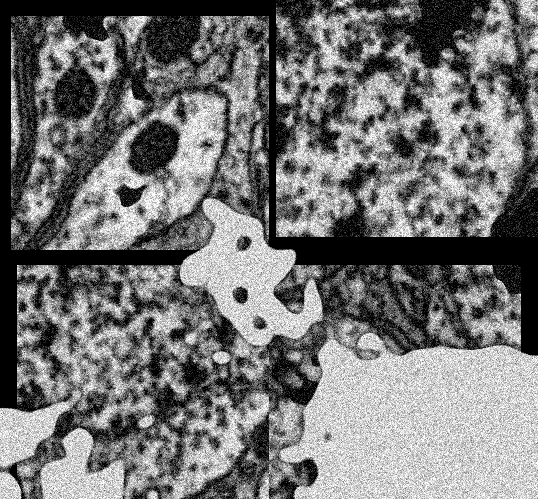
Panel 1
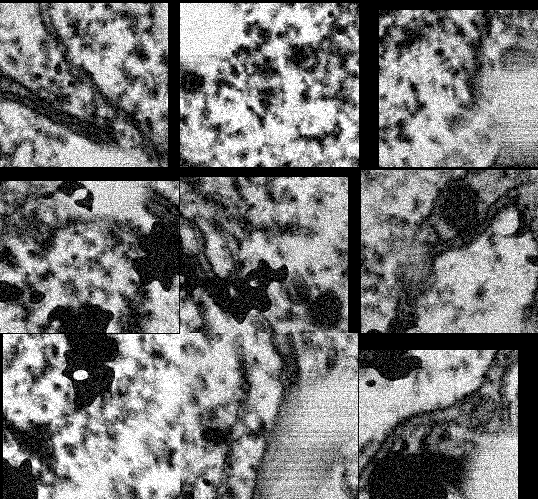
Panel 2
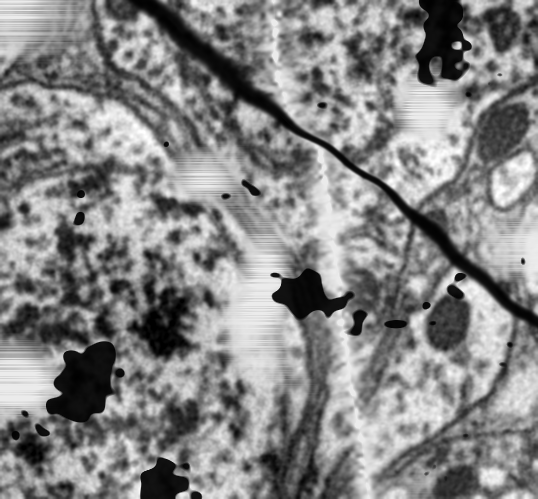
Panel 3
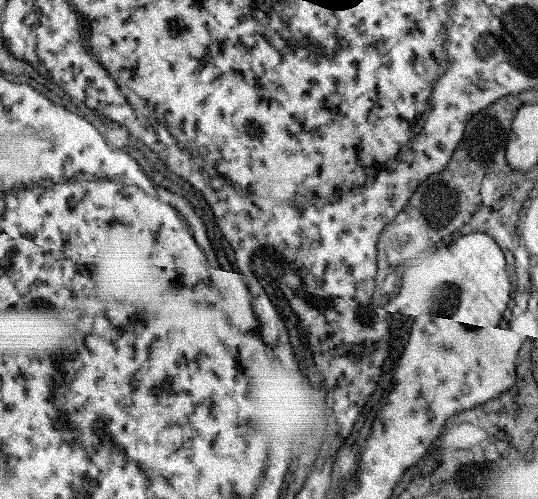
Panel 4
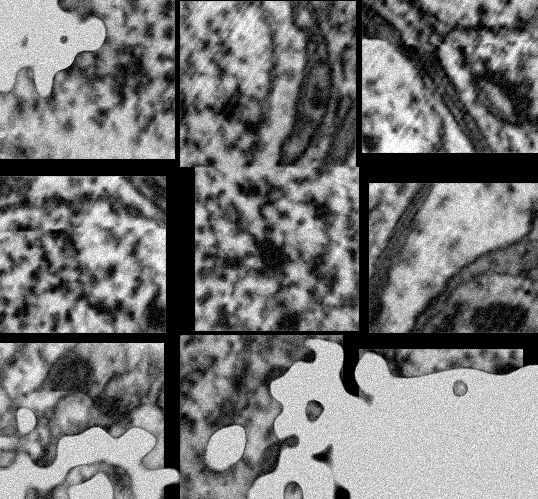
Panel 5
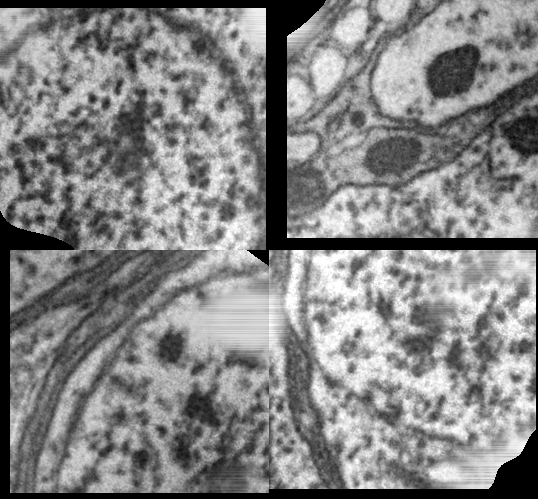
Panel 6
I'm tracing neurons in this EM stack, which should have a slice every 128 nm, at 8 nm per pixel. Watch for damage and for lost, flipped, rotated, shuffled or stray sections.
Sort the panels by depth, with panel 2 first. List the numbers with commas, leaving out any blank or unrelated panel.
2, 5, 4, 6, 3, 1

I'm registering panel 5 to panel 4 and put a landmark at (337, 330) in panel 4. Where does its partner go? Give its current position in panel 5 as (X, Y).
(530, 148)

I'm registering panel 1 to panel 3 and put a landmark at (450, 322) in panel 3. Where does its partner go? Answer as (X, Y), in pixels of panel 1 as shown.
(163, 140)

